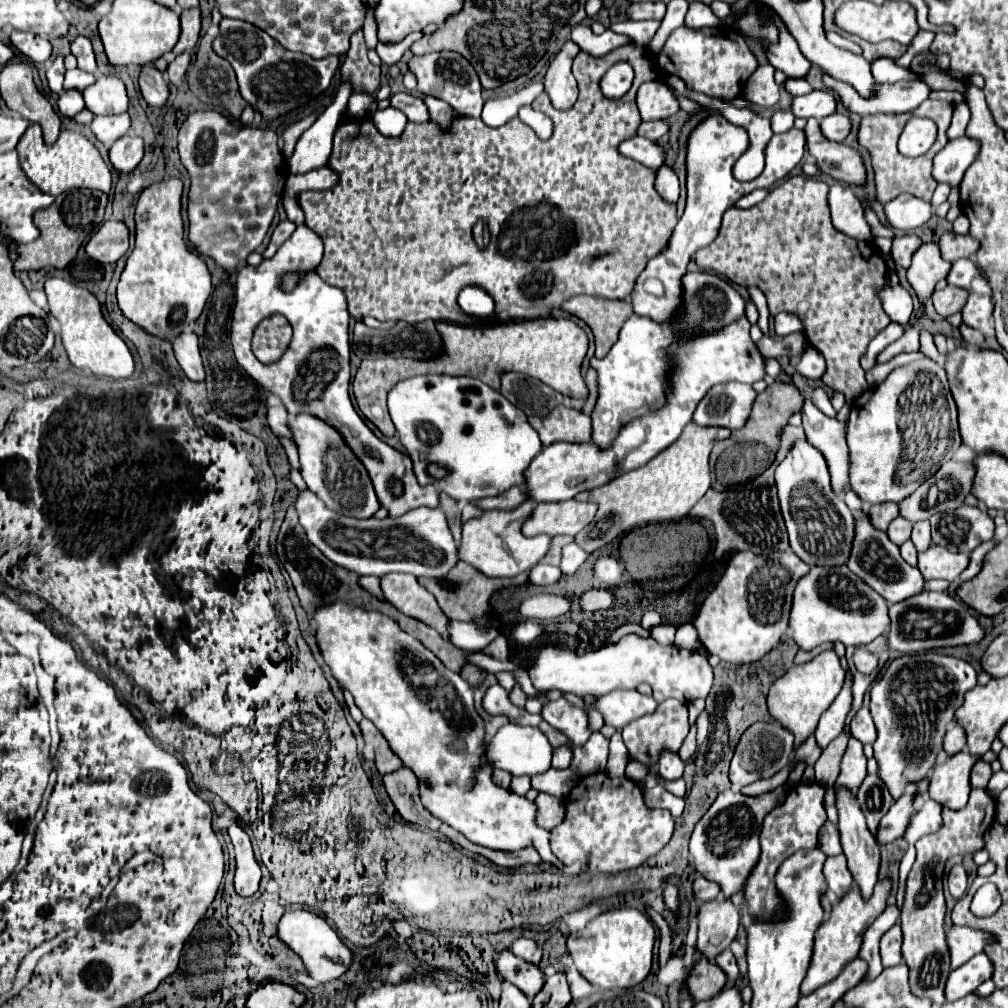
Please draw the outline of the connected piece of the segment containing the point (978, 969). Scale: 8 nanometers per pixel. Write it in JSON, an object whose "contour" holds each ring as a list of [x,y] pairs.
{"contour":[[[985,954],[973,956],[969,962],[959,966],[957,970],[951,970],[945,984],[947,1000],[953,1002],[971,994],[983,980],[991,978],[991,972],[993,972],[993,966]]]}

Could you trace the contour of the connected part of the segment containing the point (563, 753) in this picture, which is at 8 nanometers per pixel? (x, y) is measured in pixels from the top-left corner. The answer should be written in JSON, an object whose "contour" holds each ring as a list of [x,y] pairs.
{"contour":[[[565,746],[553,748],[553,760],[551,760],[551,764],[555,768],[569,768],[569,762],[571,762],[571,746],[569,748],[565,748]]]}

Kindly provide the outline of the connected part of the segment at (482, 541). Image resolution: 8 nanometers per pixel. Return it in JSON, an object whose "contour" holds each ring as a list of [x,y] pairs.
{"contour":[[[525,502],[523,506],[519,506],[513,512],[499,512],[499,510],[487,510],[481,518],[473,518],[467,520],[463,524],[463,536],[461,536],[461,544],[457,546],[459,558],[463,562],[467,562],[469,566],[473,566],[475,570],[487,574],[487,576],[495,576],[495,578],[503,578],[503,576],[517,576],[521,572],[525,572],[527,568],[535,566],[545,552],[549,550],[549,536],[535,536],[535,538],[525,538],[521,534],[521,524],[523,520],[531,514],[533,510],[533,502]]]}

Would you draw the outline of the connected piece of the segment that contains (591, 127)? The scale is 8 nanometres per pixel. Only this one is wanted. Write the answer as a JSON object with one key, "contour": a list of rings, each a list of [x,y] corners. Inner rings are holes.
{"contour":[[[627,44],[627,46],[621,46],[605,56],[591,56],[587,52],[579,52],[573,61],[572,72],[575,76],[579,89],[579,96],[575,106],[569,108],[569,110],[555,110],[549,102],[549,96],[543,92],[539,98],[535,98],[533,102],[533,108],[535,110],[541,110],[545,112],[551,120],[553,120],[553,136],[547,140],[547,142],[541,142],[535,132],[531,128],[527,128],[525,124],[519,122],[519,118],[513,118],[511,122],[507,122],[505,126],[501,128],[491,128],[487,124],[481,122],[481,118],[457,118],[453,128],[451,128],[451,134],[443,134],[433,122],[423,122],[423,124],[415,124],[415,122],[407,122],[405,130],[401,136],[397,138],[387,138],[383,134],[377,132],[377,128],[373,126],[373,120],[369,116],[363,116],[363,120],[351,120],[351,118],[343,118],[341,124],[337,126],[335,130],[335,138],[333,138],[333,152],[329,156],[329,162],[327,162],[327,168],[331,168],[333,172],[339,174],[339,184],[335,188],[329,188],[329,190],[307,190],[307,192],[301,192],[297,196],[303,212],[305,212],[305,226],[311,228],[315,234],[321,236],[323,244],[325,244],[325,256],[323,256],[323,262],[319,264],[317,272],[319,276],[331,284],[331,286],[337,286],[345,292],[345,298],[347,298],[347,310],[349,310],[349,316],[355,320],[355,322],[361,322],[365,316],[371,316],[371,318],[377,318],[381,322],[387,322],[387,320],[403,320],[403,322],[409,322],[409,324],[415,324],[415,322],[423,322],[423,320],[445,320],[445,322],[457,322],[457,324],[469,324],[471,322],[471,316],[467,316],[459,304],[457,304],[457,296],[459,292],[465,288],[465,286],[479,286],[483,288],[493,300],[495,300],[495,316],[501,320],[501,322],[509,322],[509,320],[517,320],[517,318],[523,318],[523,320],[531,320],[531,318],[541,318],[541,316],[549,316],[553,310],[557,310],[565,300],[569,300],[571,296],[579,296],[579,294],[587,294],[587,296],[599,296],[599,298],[611,298],[611,300],[623,300],[631,294],[631,288],[635,284],[635,278],[641,274],[641,270],[645,268],[647,260],[655,254],[659,254],[669,238],[671,238],[671,232],[675,228],[675,204],[665,204],[659,194],[655,192],[653,188],[653,180],[655,180],[655,174],[651,168],[645,168],[643,164],[631,160],[631,158],[625,158],[617,152],[617,144],[621,140],[627,140],[631,136],[635,136],[635,130],[637,126],[641,124],[641,116],[639,116],[639,110],[635,106],[635,94],[637,94],[637,88],[647,82],[647,80],[653,80],[655,78],[655,72],[653,72],[653,64],[651,60],[647,58],[647,52],[645,48],[639,48],[639,46],[633,46],[633,44]],[[619,60],[627,60],[631,62],[633,70],[635,70],[635,80],[633,80],[633,86],[631,90],[621,96],[621,98],[605,98],[599,90],[599,80],[601,76],[605,74],[605,70],[619,62]],[[539,204],[543,204],[543,216],[539,216],[539,224],[531,224],[535,218],[527,214],[527,208],[537,208]],[[477,220],[483,220],[487,226],[489,226],[489,232],[491,232],[491,242],[485,250],[479,250],[473,242],[473,226]],[[543,234],[543,252],[535,246],[541,244],[541,238],[537,240],[537,236]]]}

